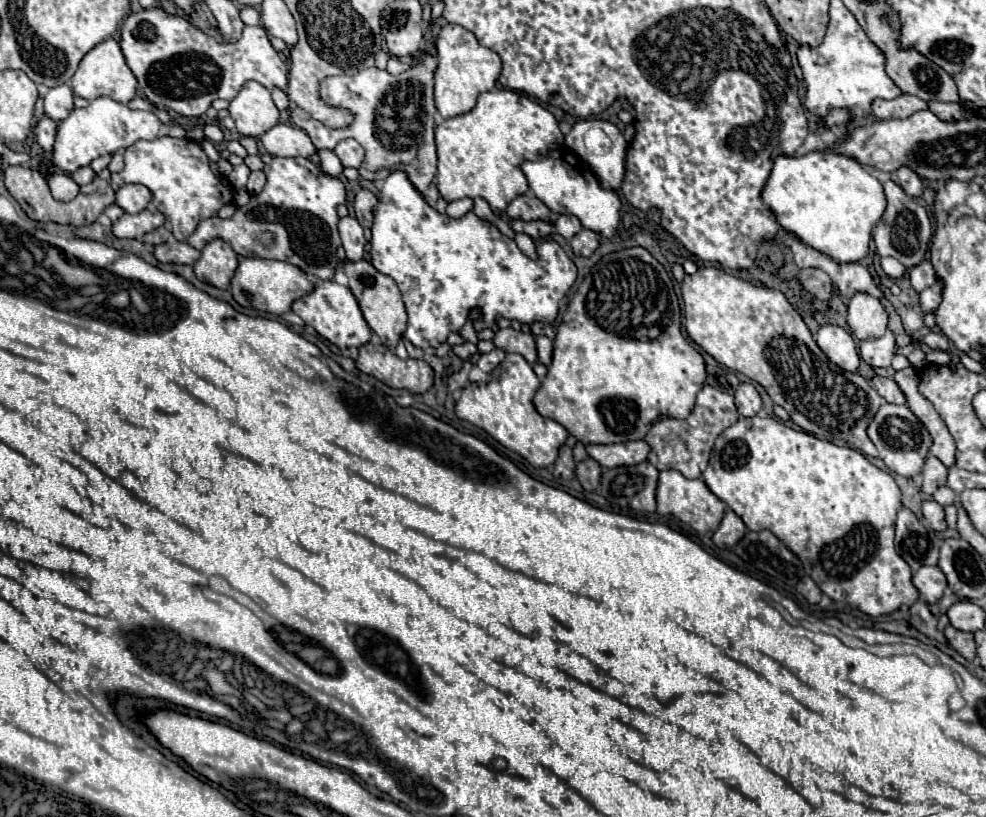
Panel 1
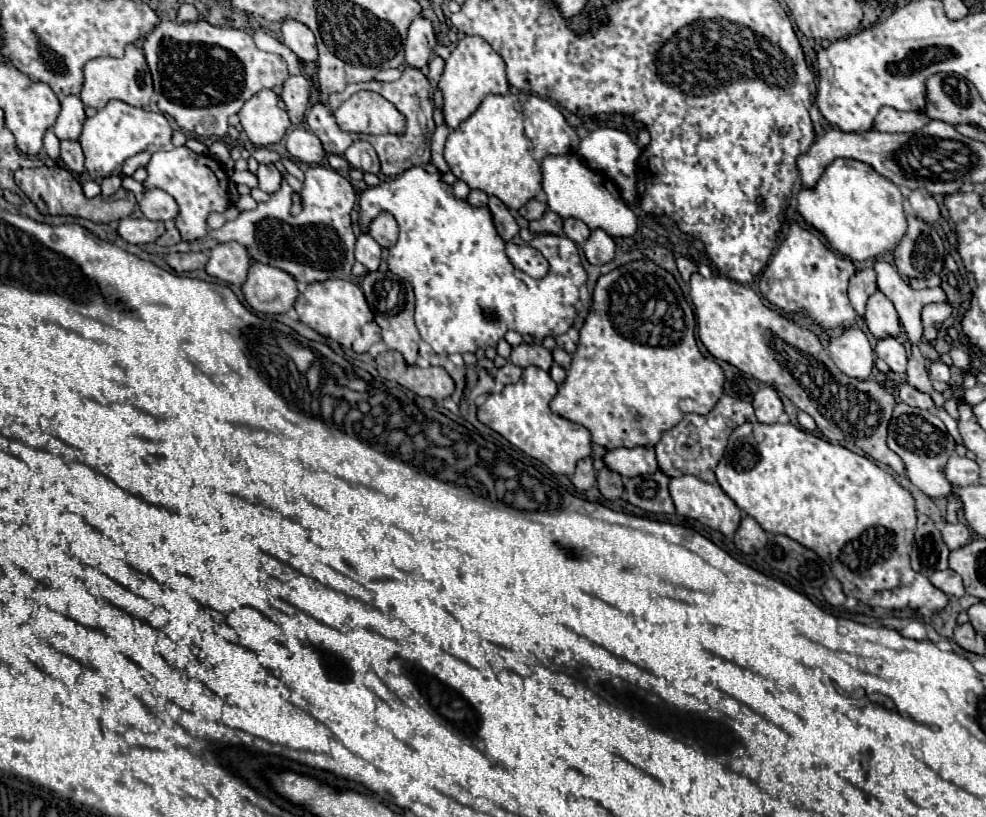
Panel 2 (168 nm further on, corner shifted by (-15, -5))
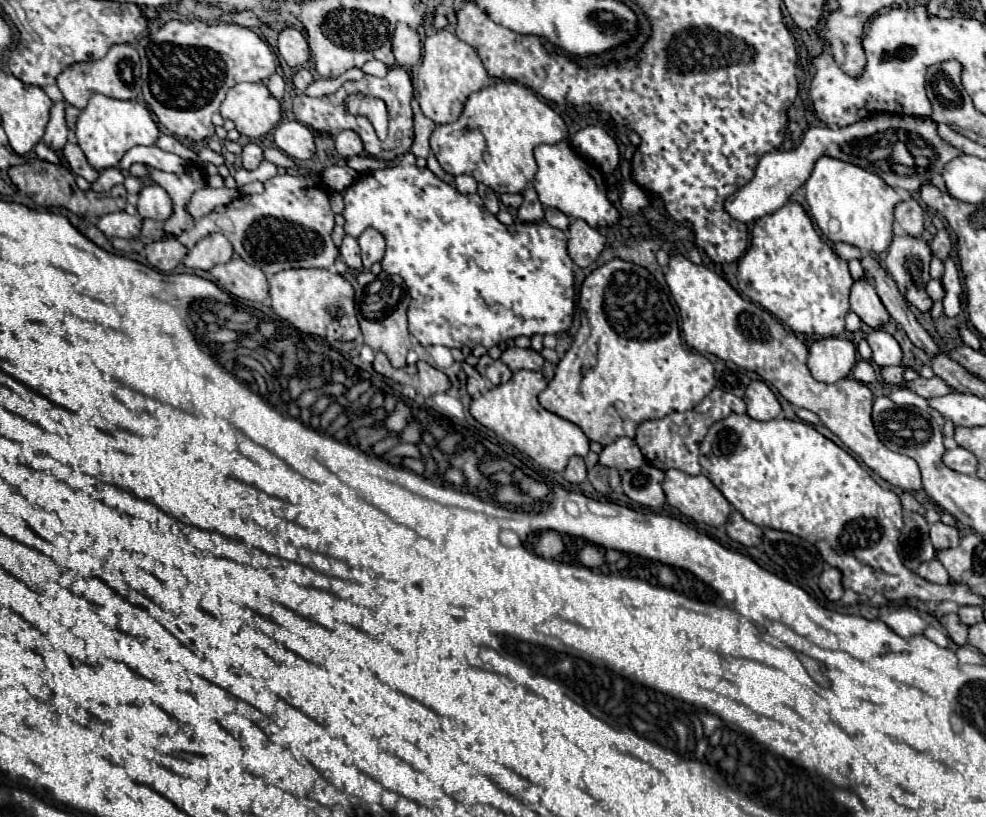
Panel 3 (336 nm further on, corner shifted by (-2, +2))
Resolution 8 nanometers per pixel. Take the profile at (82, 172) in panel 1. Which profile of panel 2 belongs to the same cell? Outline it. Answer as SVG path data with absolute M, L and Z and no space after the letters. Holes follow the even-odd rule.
M110 175L110 177L100 181L100 187L102 187L102 195L110 197L110 195L114 195L122 187L122 177L120 175Z

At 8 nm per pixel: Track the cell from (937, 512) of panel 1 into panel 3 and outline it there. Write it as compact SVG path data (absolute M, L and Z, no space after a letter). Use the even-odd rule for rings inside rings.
M935 522L931 524L931 542L937 550L941 548L953 548L959 544L959 530L955 526L947 526L943 522Z

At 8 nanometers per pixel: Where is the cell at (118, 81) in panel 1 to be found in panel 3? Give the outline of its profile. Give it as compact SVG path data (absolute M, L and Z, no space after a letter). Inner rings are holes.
M113 44L105 58L95 60L95 62L79 62L79 64L65 68L57 78L57 86L63 92L63 98L71 106L83 110L89 96L97 92L111 96L111 98L119 98L119 100L135 100L137 94L141 92L139 80L141 80L141 64L139 64L139 54L135 46L133 44Z

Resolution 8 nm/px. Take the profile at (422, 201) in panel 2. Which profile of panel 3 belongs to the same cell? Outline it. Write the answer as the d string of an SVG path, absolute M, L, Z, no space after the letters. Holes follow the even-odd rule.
M397 164L393 168L383 168L383 170L373 170L363 174L357 182L353 182L345 194L345 232L353 238L357 238L365 228L377 228L385 240L387 240L387 250L385 256L381 260L381 266L385 272L389 274L399 274L411 294L411 304L407 310L409 316L409 332L419 340L421 346L433 346L433 344L441 344L447 348L475 348L477 344L491 348L495 344L499 344L501 340L509 340L509 338L517 338L517 336L533 336L533 334L559 334L559 332L567 332L573 320L573 308L575 308L575 290L573 290L573 260L567 254L567 238L561 230L551 228L549 224L541 222L541 224L525 224L525 222L515 222L511 226L501 224L491 212L487 212L487 208L483 208L483 200L479 200L477 194L461 194L457 192L457 188L449 182L443 182L441 178L437 178L429 168L419 168L417 164Z

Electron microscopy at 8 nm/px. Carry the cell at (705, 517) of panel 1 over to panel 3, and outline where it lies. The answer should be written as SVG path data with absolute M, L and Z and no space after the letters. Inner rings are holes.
M675 468L667 470L663 492L673 508L693 518L695 522L723 526L731 514L731 504L705 474L689 476Z

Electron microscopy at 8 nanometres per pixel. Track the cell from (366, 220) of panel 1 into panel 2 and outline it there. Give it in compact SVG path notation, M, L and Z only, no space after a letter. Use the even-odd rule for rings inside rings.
M388 213L378 215L370 223L370 235L374 237L374 241L380 247L390 249L392 245L396 245L396 241L398 241L398 227L396 227L396 221L392 219L392 215L388 215Z

